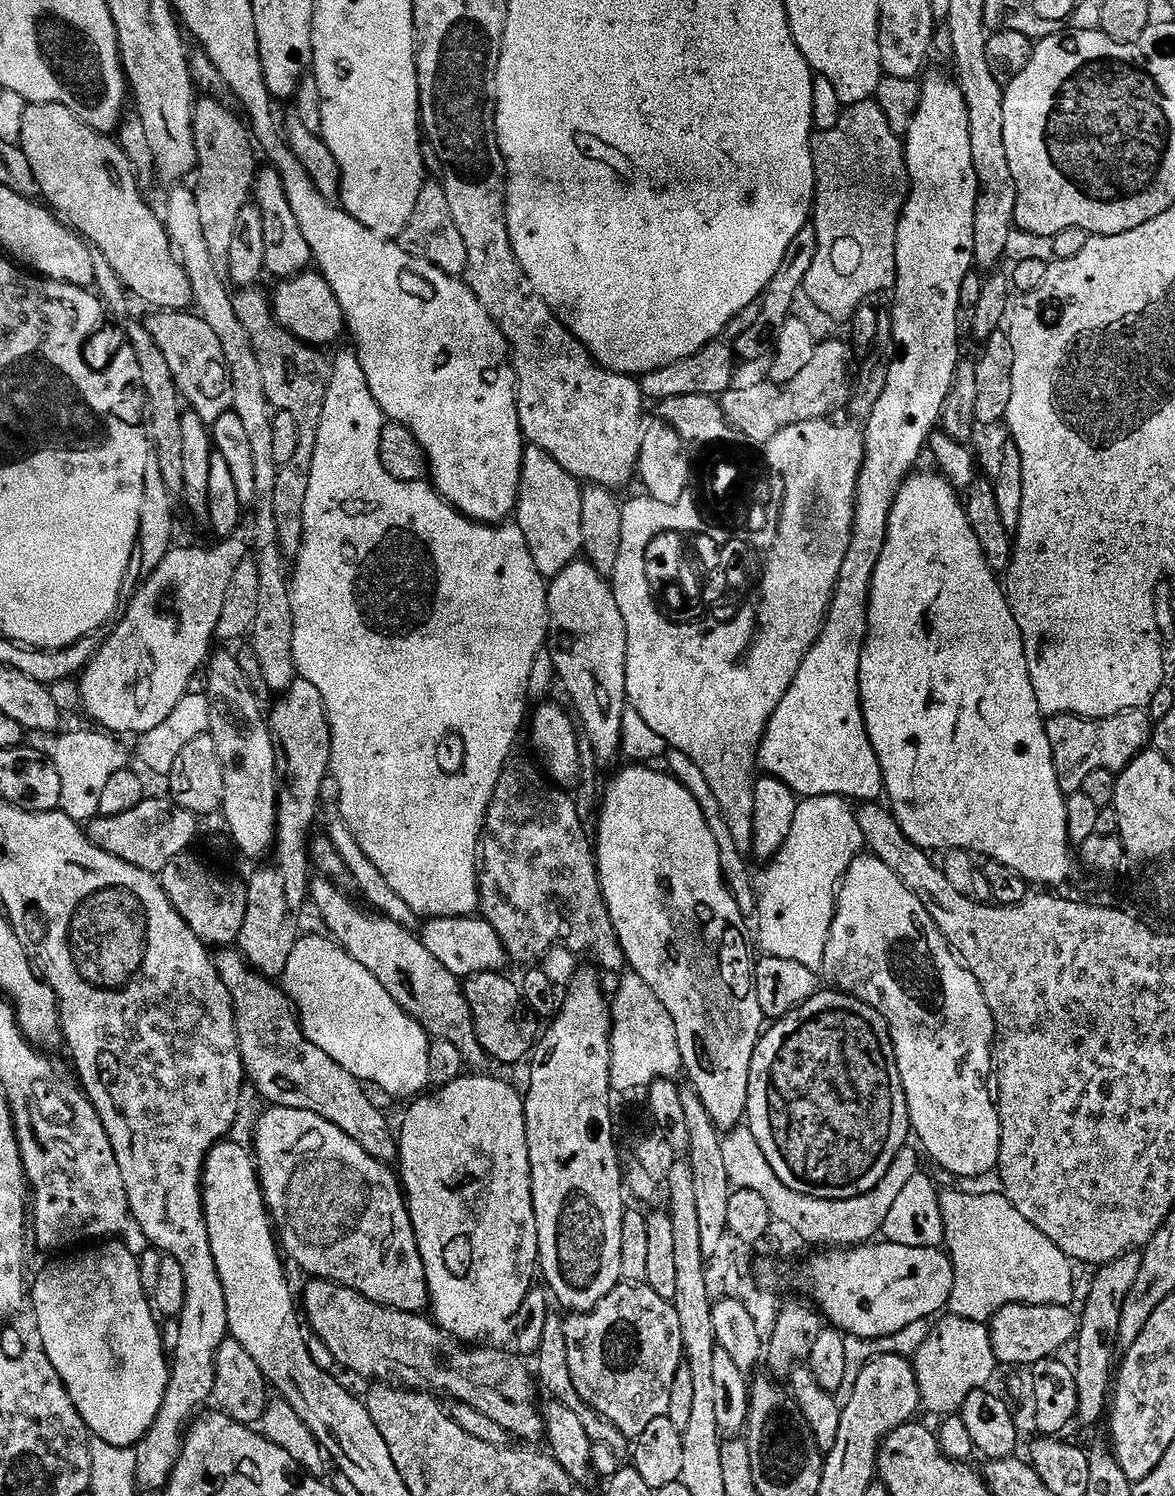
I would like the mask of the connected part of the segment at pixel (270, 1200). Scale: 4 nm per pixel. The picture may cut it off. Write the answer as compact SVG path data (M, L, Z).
M275 1106L269 1107L267 1110L269 1112L262 1113L260 1121L256 1124L254 1159L260 1178L260 1191L264 1194L264 1202L268 1205L268 1215L272 1217L279 1243L282 1245L287 1259L289 1261L292 1259L302 1271L309 1272L307 1274L309 1277L331 1280L333 1284L346 1286L350 1290L362 1294L370 1302L381 1304L383 1308L393 1308L399 1312L423 1313L430 1304L426 1270L422 1266L422 1254L418 1250L414 1226L408 1213L408 1201L404 1198L397 1173L389 1165L378 1162L370 1154L366 1154L366 1150L362 1150L362 1146L358 1146L358 1142L354 1142L354 1138L350 1138L345 1132L338 1130L338 1126L326 1122L326 1118L322 1118L310 1110L294 1110L293 1108L277 1108Z

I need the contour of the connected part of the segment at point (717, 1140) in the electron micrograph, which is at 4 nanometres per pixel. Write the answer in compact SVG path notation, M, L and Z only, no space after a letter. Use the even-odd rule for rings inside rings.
M681 1087L680 1097L686 1114L686 1127L690 1130L690 1146L686 1153L686 1163L690 1166L690 1174L694 1174L699 1240L702 1241L702 1254L709 1258L716 1251L717 1245L720 1245L722 1238L729 1235L727 1210L734 1189L729 1175L726 1174L720 1129L712 1121L710 1114L706 1114L706 1106L702 1106L698 1094L691 1087Z

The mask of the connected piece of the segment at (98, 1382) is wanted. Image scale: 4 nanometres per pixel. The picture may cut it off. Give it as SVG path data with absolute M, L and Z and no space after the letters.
M104 1242L99 1245L97 1252L84 1252L81 1256L72 1256L68 1261L60 1260L64 1258L56 1258L53 1264L48 1264L36 1276L36 1281L30 1284L30 1308L36 1311L36 1328L40 1331L39 1347L46 1354L46 1358L50 1358L50 1362L54 1366L54 1370L58 1370L58 1374L62 1378L62 1382L66 1386L66 1390L70 1394L70 1398L74 1402L74 1406L78 1410L78 1414L82 1418L82 1422L88 1427L89 1433L95 1439L104 1440L110 1446L118 1446L119 1448L131 1448L138 1441L143 1440L144 1436L150 1430L150 1426L154 1426L154 1422L158 1418L158 1412L164 1401L164 1395L168 1389L168 1378L170 1375L170 1360L163 1348L163 1338L161 1336L161 1325L158 1323L157 1313L154 1311L153 1305L150 1303L149 1293L142 1290L142 1278L140 1277L140 1262L137 1253L128 1252L128 1248L124 1244L116 1244L120 1242Z

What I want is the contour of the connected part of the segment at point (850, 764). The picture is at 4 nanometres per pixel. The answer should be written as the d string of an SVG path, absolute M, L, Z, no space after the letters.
M948 75L949 77L926 76L923 77L922 83L920 84L920 101L916 106L916 113L908 127L906 139L903 141L904 157L906 158L906 166L908 167L909 189L908 199L904 202L904 212L900 215L900 221L898 222L898 234L896 235L896 287L894 289L894 295L896 297L890 302L893 318L894 359L889 366L885 389L882 390L877 405L874 406L873 412L862 428L862 435L864 437L864 461L860 467L860 477L856 482L855 512L853 514L852 537L850 538L849 550L845 560L842 562L840 575L836 580L836 591L831 597L831 604L828 607L827 616L824 618L820 636L814 642L811 650L805 654L805 660L802 661L800 668L796 672L796 676L792 679L792 685L788 687L788 693L782 698L778 710L774 710L774 714L768 723L768 728L764 732L764 740L760 744L758 753L759 767L761 769L764 767L763 771L767 775L773 776L775 780L780 780L786 786L790 786L790 790L800 798L842 796L852 802L876 802L885 795L884 771L880 769L880 763L874 754L874 746L870 742L868 731L864 725L864 710L860 707L860 659L864 653L864 641L868 638L868 608L860 608L860 588L864 588L864 580L866 578L872 578L872 574L877 568L878 558L881 557L882 546L885 544L885 538L888 536L888 512L892 508L896 491L908 479L913 469L917 467L915 464L920 460L920 451L922 453L925 451L929 433L939 425L940 411L944 409L944 403L950 394L950 386L956 373L956 366L962 359L962 353L960 353L960 324L956 321L962 315L962 309L959 304L959 286L962 283L962 278L966 277L966 274L973 271L974 268L974 206L978 199L979 184L970 156L969 119L967 118L966 102L963 100L962 90L951 75Z

